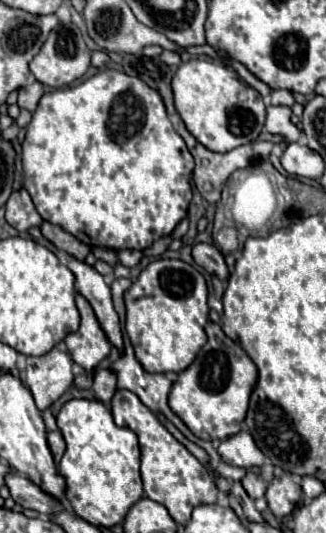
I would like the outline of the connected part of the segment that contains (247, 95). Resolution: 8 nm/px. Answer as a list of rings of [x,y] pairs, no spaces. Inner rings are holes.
[[[187,60],[173,76],[173,94],[179,116],[189,132],[213,152],[229,152],[237,146],[255,142],[265,124],[261,94],[251,88],[231,66],[209,60]]]

